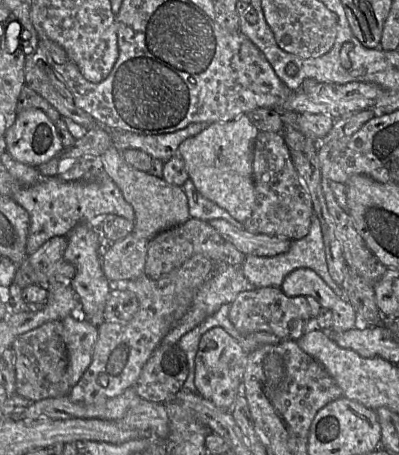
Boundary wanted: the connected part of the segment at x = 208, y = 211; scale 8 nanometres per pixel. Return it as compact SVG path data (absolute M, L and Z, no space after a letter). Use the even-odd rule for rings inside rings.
M189 178L182 188L188 200L188 209L191 218L207 222L213 219L223 219L232 226L244 230L243 223L235 220L226 210L200 194Z

